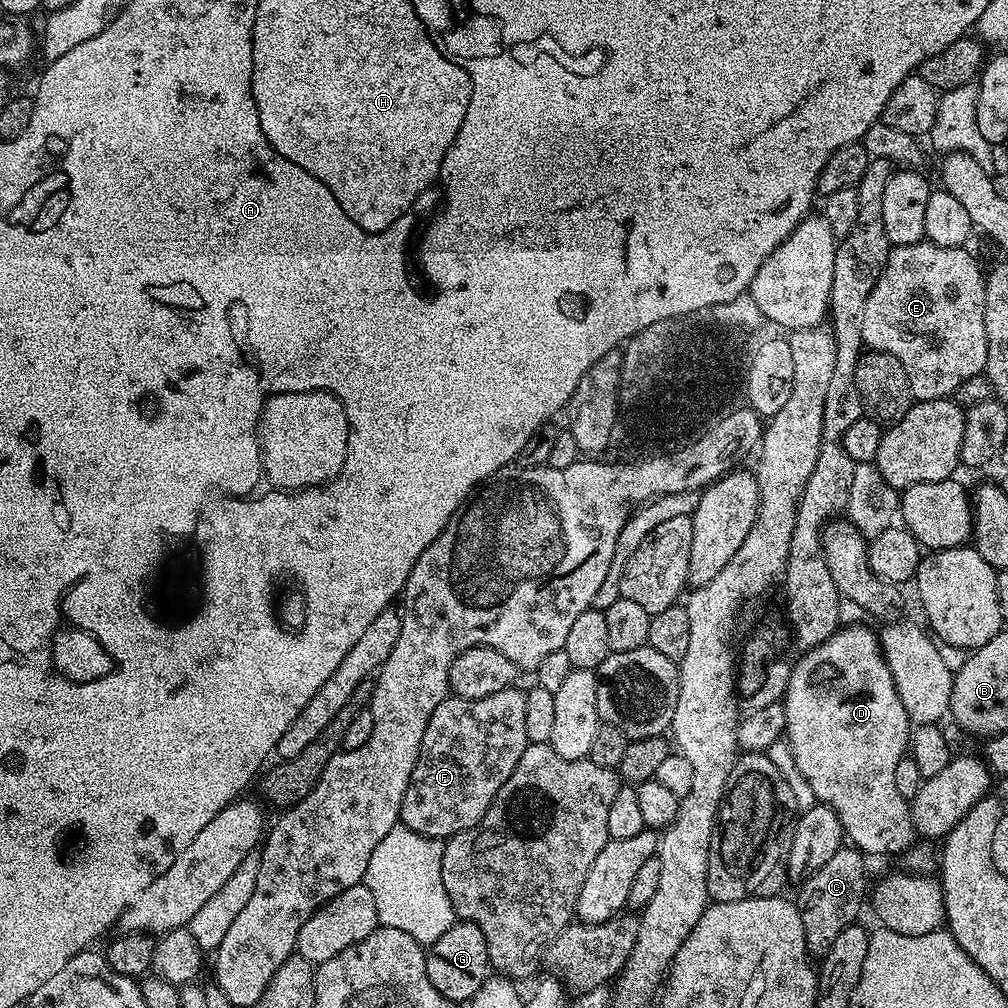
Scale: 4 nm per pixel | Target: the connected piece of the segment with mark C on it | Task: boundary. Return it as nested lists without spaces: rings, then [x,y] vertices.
[[[842,846],[799,885],[798,907],[802,914],[802,926],[806,930],[806,946],[813,957],[823,958],[834,938],[838,938],[846,926],[857,923],[860,903],[866,900],[864,856],[865,853],[855,846]]]

